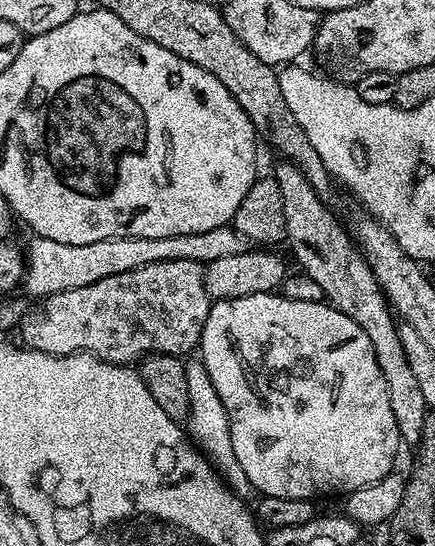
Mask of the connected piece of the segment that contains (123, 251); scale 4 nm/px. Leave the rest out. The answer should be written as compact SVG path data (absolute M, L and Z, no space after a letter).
M231 224L223 225L222 227L214 227L214 231L202 231L201 233L195 233L194 235L166 235L166 239L142 239L141 237L111 237L110 239L98 239L98 243L78 243L77 245L71 245L70 243L54 243L54 239L46 239L45 237L33 236L32 242L29 243L28 249L26 248L26 268L24 271L24 280L22 282L23 288L28 288L28 293L32 297L37 299L43 299L54 295L55 293L61 293L62 291L74 291L78 287L90 287L90 283L98 283L98 279L106 279L110 275L122 275L122 271L138 271L138 267L150 267L150 263L166 263L167 261L173 261L174 259L190 259L191 261L199 261L201 263L207 263L214 259L227 259L229 255L238 255L239 253L245 253L250 248L250 242L241 235L237 229L233 229Z

